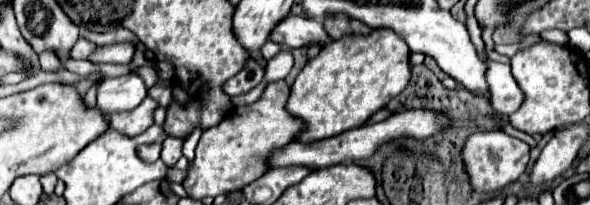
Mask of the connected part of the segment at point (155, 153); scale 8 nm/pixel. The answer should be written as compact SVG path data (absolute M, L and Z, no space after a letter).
M140 145L138 149L138 157L146 163L154 163L156 159L160 159L160 151L162 151L162 145Z

